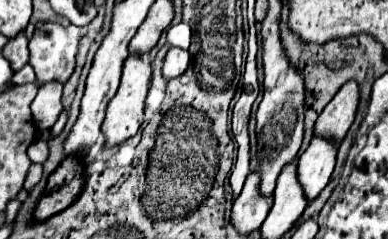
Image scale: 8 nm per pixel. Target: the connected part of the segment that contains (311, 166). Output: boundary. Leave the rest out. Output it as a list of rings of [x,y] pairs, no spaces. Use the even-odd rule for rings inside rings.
[[[313,138],[309,148],[299,156],[297,178],[303,186],[307,202],[313,202],[319,192],[327,186],[333,166],[335,166],[337,148],[325,138]]]

